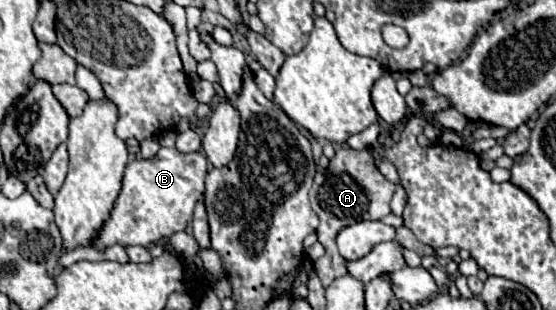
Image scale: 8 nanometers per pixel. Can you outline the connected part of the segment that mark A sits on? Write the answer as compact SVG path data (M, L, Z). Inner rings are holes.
M343 147L337 151L337 155L331 159L327 169L319 169L315 175L315 183L309 191L311 199L311 209L319 217L319 227L317 227L317 239L325 247L325 255L313 261L313 267L321 279L321 283L327 287L335 277L347 275L347 265L345 259L337 251L335 235L343 227L349 227L351 223L357 221L367 221L367 219L383 219L385 215L391 213L391 197L395 193L395 185L389 183L373 165L371 155L367 151L355 151L351 147Z

